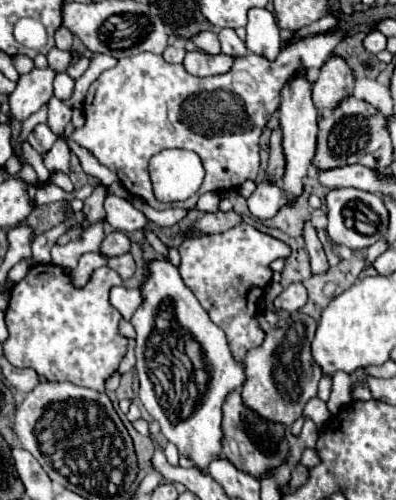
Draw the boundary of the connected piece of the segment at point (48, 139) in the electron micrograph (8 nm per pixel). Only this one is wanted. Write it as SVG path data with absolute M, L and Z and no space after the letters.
M37 124L33 128L33 132L29 134L29 144L39 152L39 154L45 154L49 152L49 148L55 144L57 136L51 132L51 128L47 124Z

